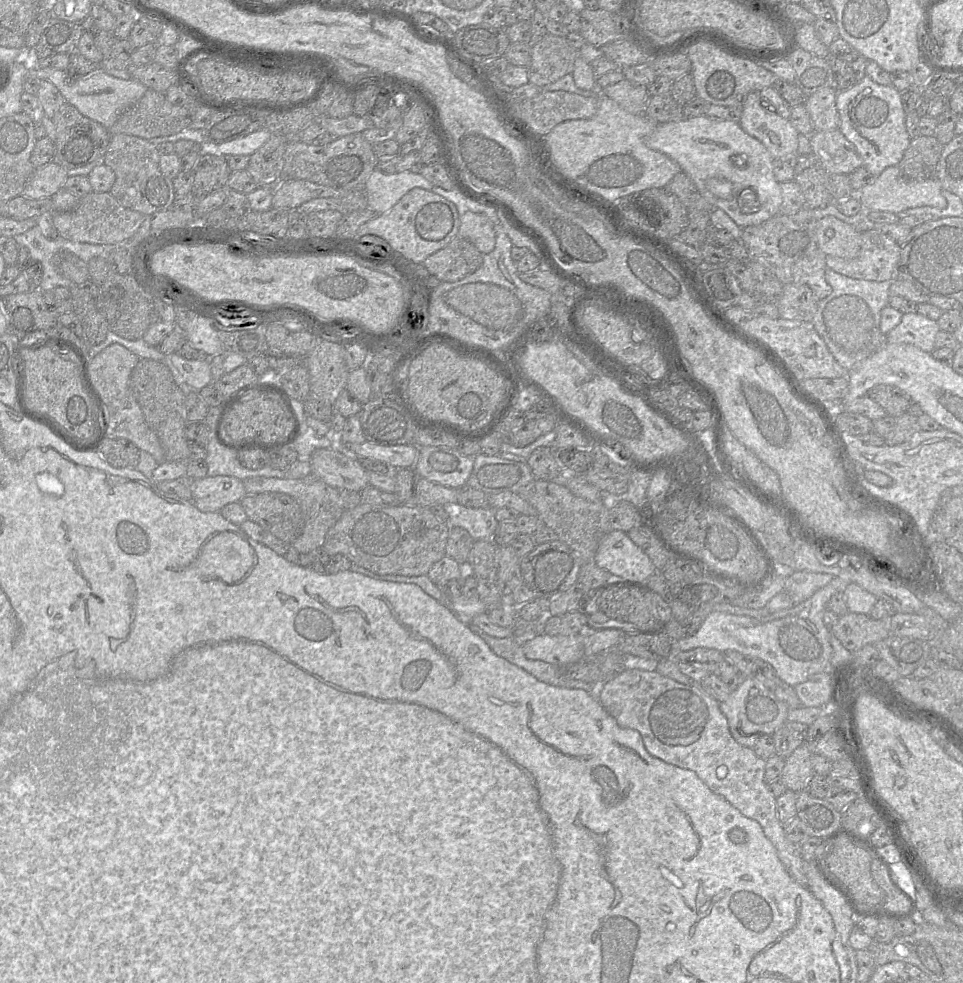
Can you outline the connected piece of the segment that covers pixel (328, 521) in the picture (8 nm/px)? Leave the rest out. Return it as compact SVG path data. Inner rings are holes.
M308 475L299 479L250 477L243 480L243 484L247 494L278 492L287 494L298 502L304 515L304 528L302 533L291 545L299 553L309 553L314 549L321 548L325 541L326 534L344 512L344 504L340 497L339 490L329 486L314 475Z

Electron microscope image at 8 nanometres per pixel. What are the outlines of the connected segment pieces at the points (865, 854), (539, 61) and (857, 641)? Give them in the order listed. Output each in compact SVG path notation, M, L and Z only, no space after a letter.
M841 836L835 841L833 851L826 858L829 870L848 888L857 906L868 913L887 910L883 907L884 892L871 875L872 859L875 858L868 850L845 836Z
M545 34L531 47L531 63L527 68L529 82L543 87L571 74L578 51L565 37Z
M848 612L839 617L830 633L853 653L890 636L890 618L874 620L865 614Z

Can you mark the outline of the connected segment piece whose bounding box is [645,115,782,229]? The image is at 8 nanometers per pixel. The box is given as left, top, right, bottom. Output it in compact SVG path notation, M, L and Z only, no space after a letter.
M705 115L658 123L645 139L645 145L674 160L688 175L702 197L714 208L724 211L740 228L759 225L780 213L782 194L774 177L773 157L765 146L742 130L738 123L713 120Z

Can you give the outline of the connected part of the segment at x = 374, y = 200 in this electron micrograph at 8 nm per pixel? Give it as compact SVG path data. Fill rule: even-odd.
M375 169L364 184L368 209L376 214L383 214L391 208L411 189L431 190L434 185L420 173L403 171L384 174Z

